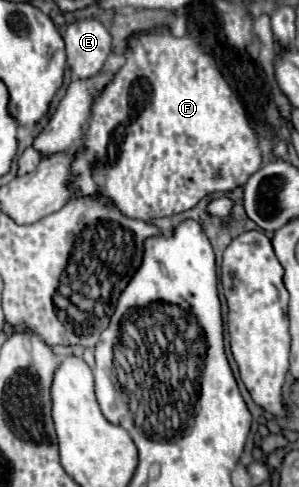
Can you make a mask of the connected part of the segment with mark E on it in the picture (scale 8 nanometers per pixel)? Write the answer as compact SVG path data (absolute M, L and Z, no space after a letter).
M80 20L64 34L68 66L78 78L98 74L112 52L112 36L98 20Z

